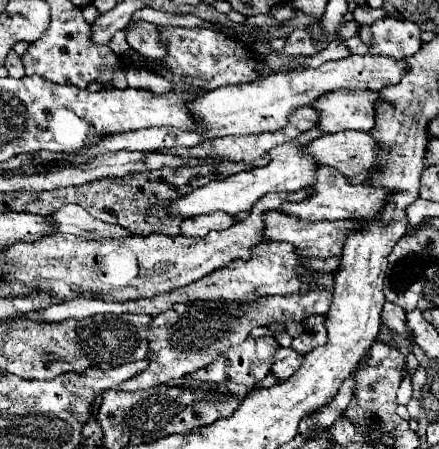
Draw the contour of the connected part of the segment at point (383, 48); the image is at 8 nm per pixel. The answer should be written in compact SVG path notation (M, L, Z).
M381 18L373 24L373 46L365 46L359 36L345 40L351 54L379 54L391 58L407 58L419 52L422 46L421 30L409 20Z

